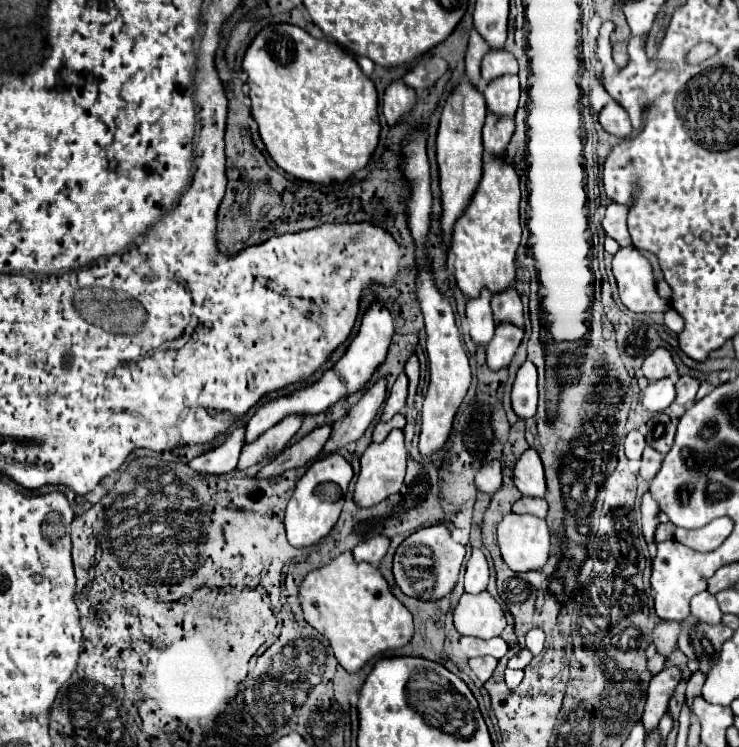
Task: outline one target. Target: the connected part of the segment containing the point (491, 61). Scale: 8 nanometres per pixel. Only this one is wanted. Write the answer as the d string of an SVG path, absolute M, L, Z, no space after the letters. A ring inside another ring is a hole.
M490 50L482 60L482 82L492 82L504 74L518 74L516 58L506 50Z

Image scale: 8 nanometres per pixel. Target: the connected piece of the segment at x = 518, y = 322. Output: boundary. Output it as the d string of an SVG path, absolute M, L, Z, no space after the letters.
M508 288L502 294L496 294L492 298L492 314L494 314L496 326L500 322L512 322L512 326L520 326L520 330L526 328L524 316L522 316L522 302L514 288Z

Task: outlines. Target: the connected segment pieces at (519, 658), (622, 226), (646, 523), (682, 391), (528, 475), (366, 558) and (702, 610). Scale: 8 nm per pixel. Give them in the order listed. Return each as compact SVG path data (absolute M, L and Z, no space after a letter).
M522 648L516 656L512 656L508 660L508 668L526 668L530 660L532 660L532 652L528 652L526 648Z
M606 206L606 216L602 220L602 228L608 236L612 236L620 246L630 246L630 234L626 228L626 206Z
M646 492L644 498L642 498L642 532L644 532L644 538L648 544L654 542L654 532L656 532L656 526L660 524L658 522L658 506L656 502L650 498L650 494Z
M680 376L680 380L676 382L676 402L678 404L688 404L696 398L700 380L692 378L692 376Z
M528 448L514 466L514 484L524 496L544 496L546 494L546 478L542 460L536 450Z
M376 536L376 538L370 538L370 540L360 542L352 550L352 556L356 558L356 562L368 562L372 566L378 566L382 562L382 558L386 556L388 546L390 546L390 540L388 538Z
M707 590L691 599L690 613L706 624L720 624L723 615L716 597Z

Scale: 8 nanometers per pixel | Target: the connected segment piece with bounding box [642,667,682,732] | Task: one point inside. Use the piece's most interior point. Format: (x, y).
(662, 686)

